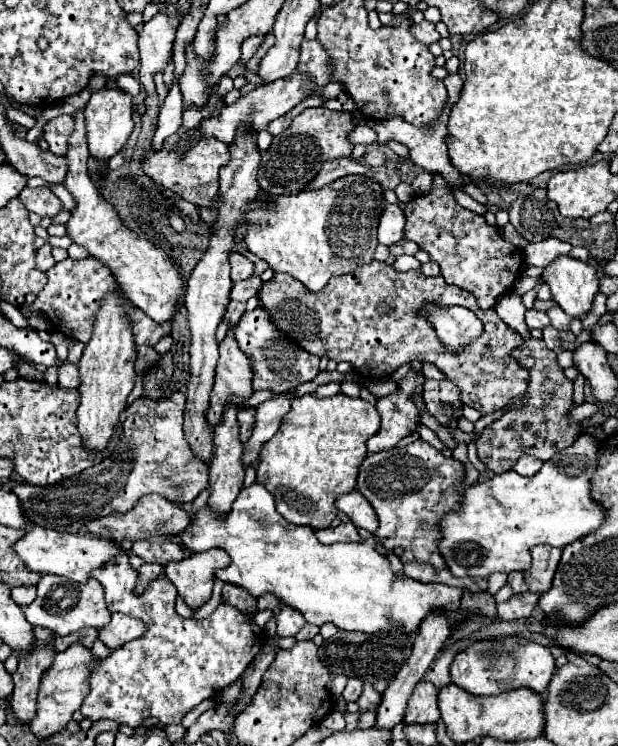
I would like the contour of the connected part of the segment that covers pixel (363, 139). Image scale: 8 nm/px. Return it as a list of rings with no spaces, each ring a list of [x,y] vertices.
[[[358,125],[352,135],[350,135],[350,141],[352,143],[376,143],[376,131],[370,127],[370,125]]]

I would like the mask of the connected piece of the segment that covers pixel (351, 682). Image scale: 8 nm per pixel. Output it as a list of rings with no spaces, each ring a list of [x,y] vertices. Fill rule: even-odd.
[[[348,679],[348,685],[346,685],[342,697],[344,697],[346,701],[356,701],[360,695],[362,695],[362,681],[358,681],[358,679]]]

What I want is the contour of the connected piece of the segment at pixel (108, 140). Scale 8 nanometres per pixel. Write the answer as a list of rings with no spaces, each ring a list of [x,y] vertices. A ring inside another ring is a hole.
[[[104,87],[96,93],[92,93],[86,109],[86,137],[88,137],[88,147],[90,147],[90,155],[100,159],[100,161],[108,161],[112,155],[116,155],[118,151],[122,151],[124,143],[128,141],[132,129],[134,129],[134,121],[132,121],[132,97],[118,89],[118,87]]]

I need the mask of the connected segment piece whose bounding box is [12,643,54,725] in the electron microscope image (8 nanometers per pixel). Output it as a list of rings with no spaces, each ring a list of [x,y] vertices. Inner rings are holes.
[[[38,643],[36,653],[28,657],[28,661],[20,661],[14,679],[12,691],[12,711],[18,723],[26,725],[36,717],[36,697],[40,689],[40,679],[44,671],[54,661],[54,647]]]

